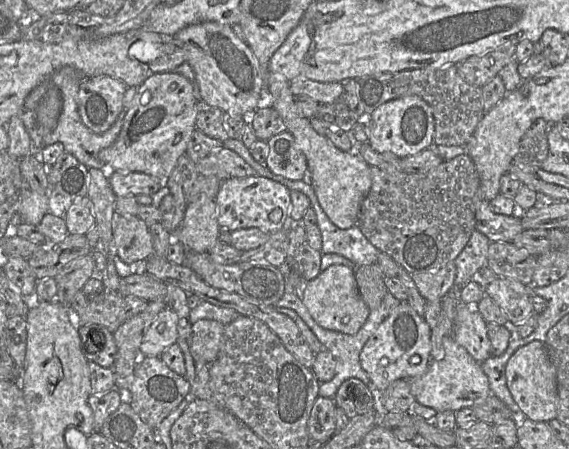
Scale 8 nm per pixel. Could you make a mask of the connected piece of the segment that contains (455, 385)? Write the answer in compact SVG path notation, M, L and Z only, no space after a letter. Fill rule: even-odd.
M452 334L443 337L443 348L444 357L441 360L432 360L423 376L408 379L416 402L431 407L437 412L445 410L456 412L462 408L473 408L483 404L491 394L491 390L481 364L455 341Z

